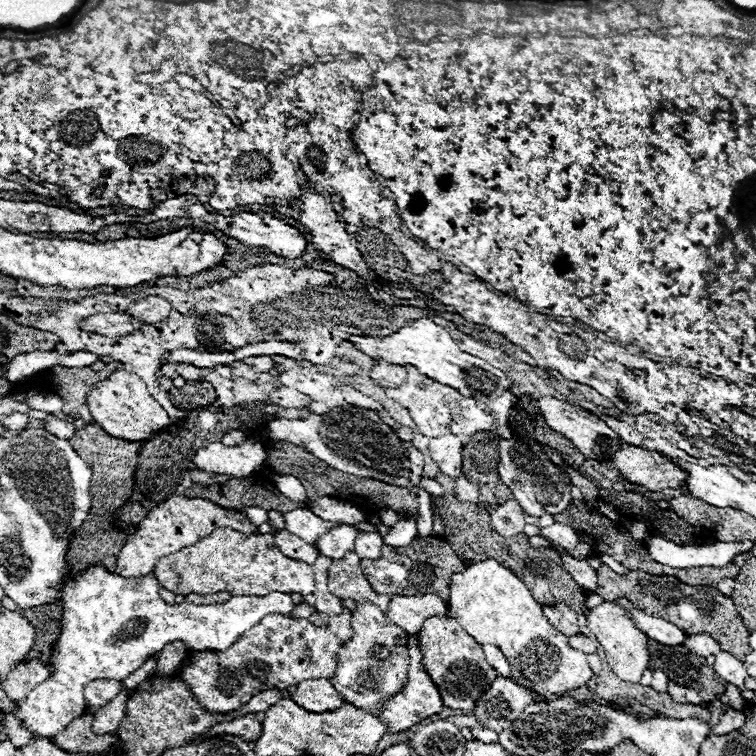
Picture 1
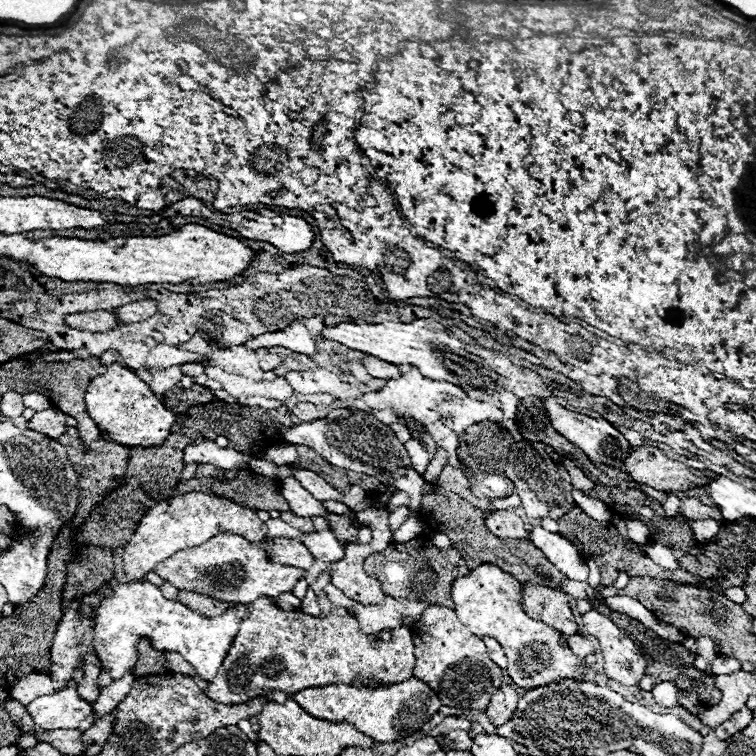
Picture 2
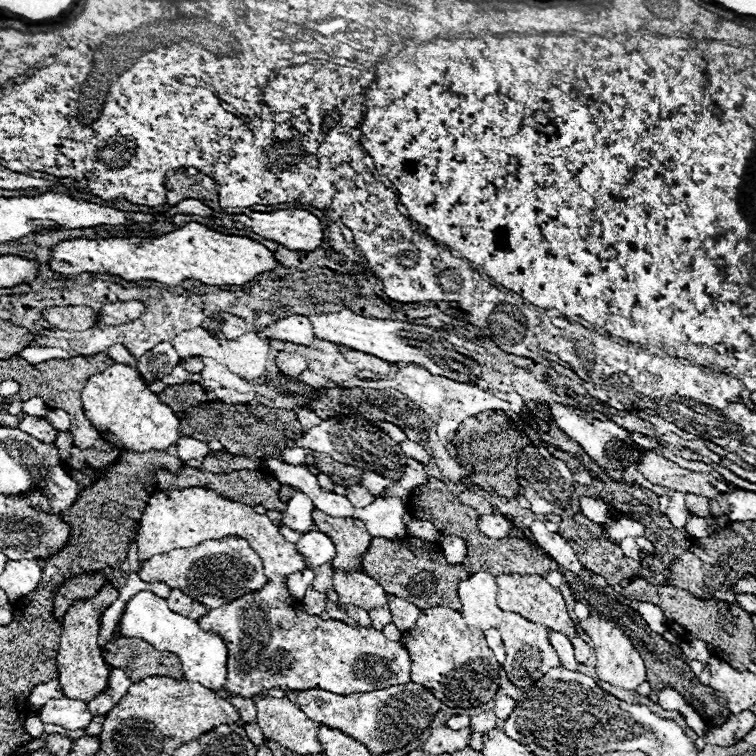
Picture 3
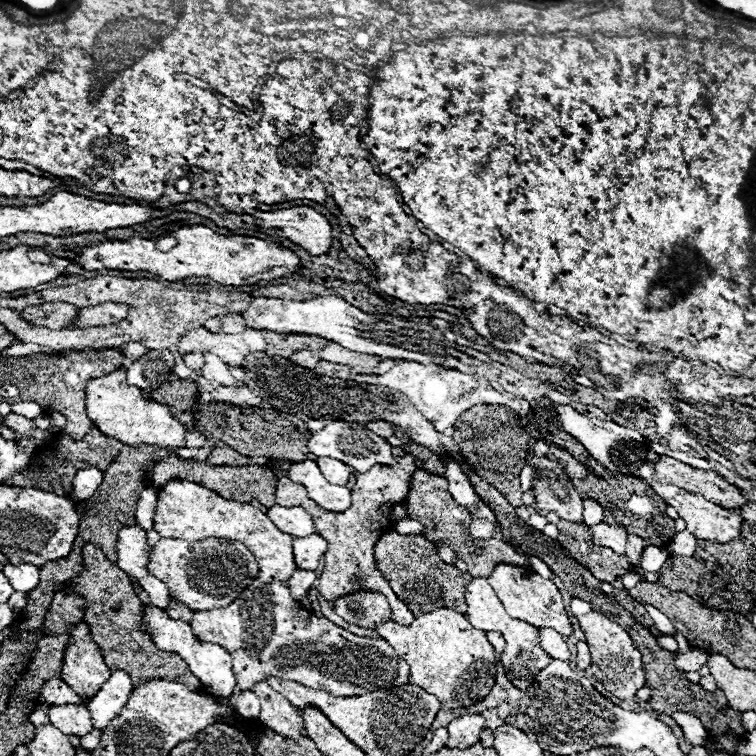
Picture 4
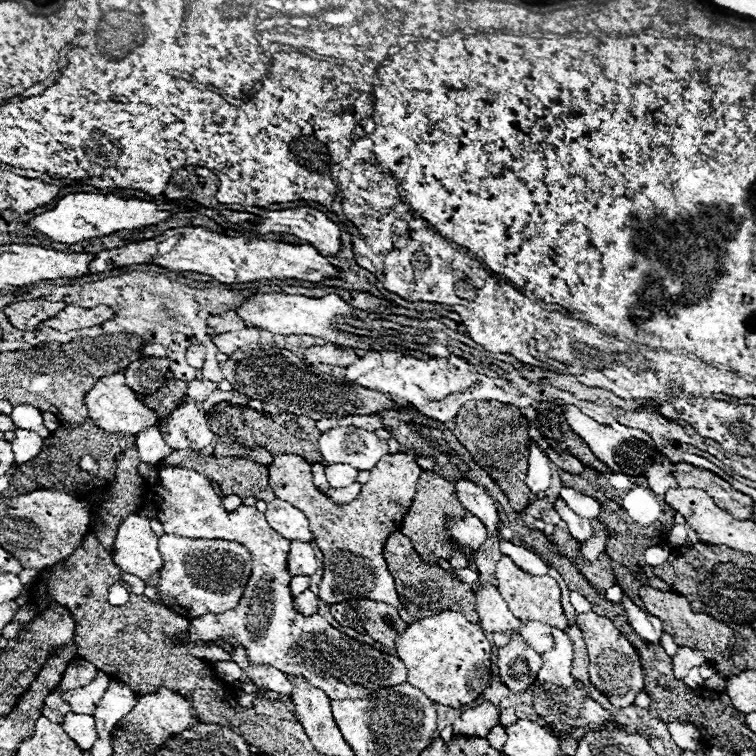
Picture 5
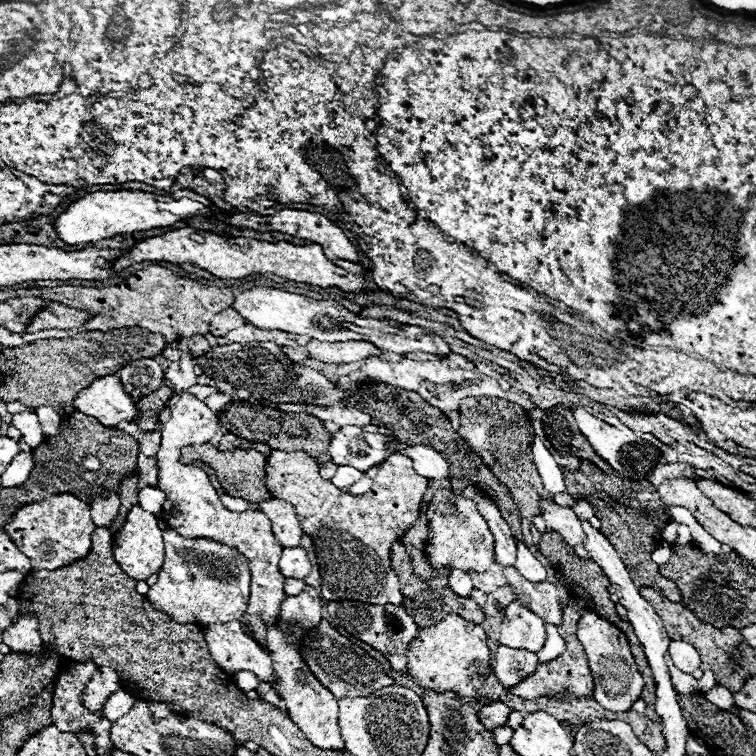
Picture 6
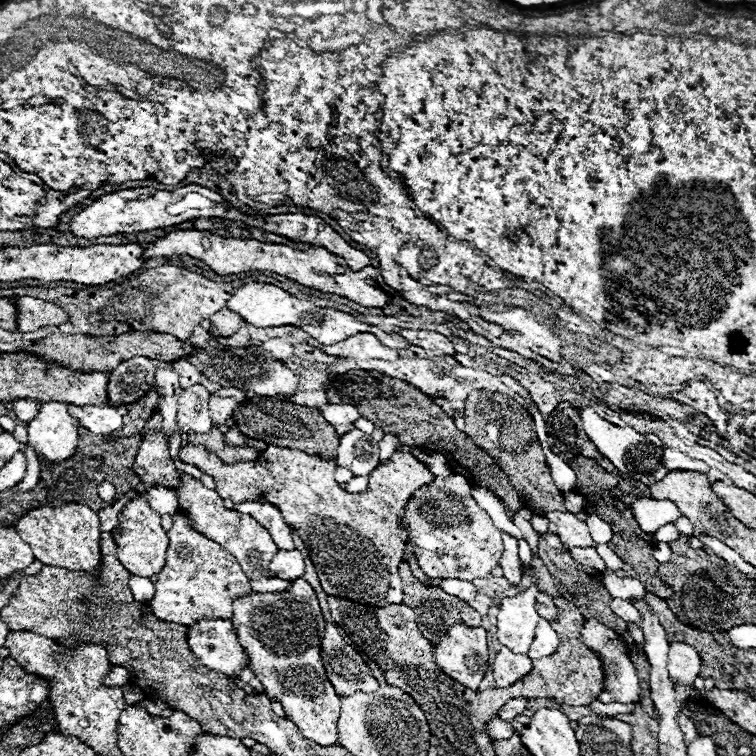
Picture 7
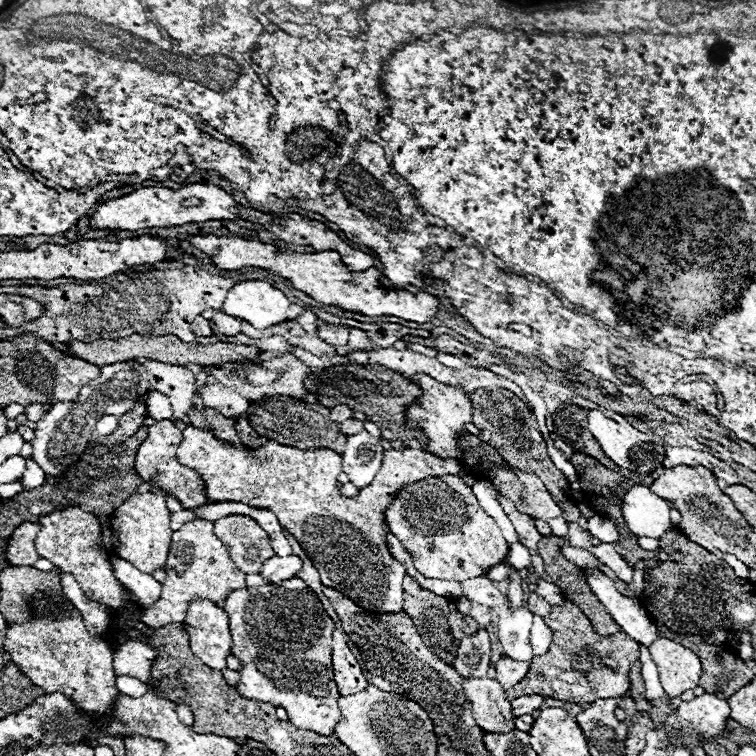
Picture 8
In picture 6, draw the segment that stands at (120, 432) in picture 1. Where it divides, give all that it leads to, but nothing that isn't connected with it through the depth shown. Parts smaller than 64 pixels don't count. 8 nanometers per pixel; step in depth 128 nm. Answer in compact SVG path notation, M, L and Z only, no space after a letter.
M102 376L96 378L82 394L76 396L74 406L78 412L96 418L102 426L112 428L120 422L134 422L138 408L132 398L120 386L120 378Z

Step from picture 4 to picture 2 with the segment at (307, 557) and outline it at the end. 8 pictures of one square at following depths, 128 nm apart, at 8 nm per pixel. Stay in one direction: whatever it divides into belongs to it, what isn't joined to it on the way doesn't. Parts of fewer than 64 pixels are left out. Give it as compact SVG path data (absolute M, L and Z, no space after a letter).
M322 530L322 532L314 532L310 536L302 536L302 542L308 546L308 550L312 552L312 556L316 560L338 562L340 558L344 558L346 544L342 544L334 536L332 530Z

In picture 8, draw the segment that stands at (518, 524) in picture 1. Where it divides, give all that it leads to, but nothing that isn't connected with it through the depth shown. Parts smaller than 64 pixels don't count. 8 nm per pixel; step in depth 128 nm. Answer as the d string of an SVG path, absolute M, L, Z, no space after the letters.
M440 476L426 478L424 482L414 482L398 492L390 508L386 510L386 524L390 532L404 544L410 552L416 570L426 578L456 580L464 582L468 578L484 576L492 566L502 564L508 554L508 542L504 540L496 522L480 508L472 488L460 476Z

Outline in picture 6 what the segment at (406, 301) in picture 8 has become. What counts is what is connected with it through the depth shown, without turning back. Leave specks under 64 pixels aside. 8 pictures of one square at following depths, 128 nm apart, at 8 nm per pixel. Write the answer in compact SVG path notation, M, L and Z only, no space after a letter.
M180 228L166 232L162 236L146 238L138 242L134 248L126 250L120 258L114 262L114 270L120 272L134 262L144 260L158 260L158 262L170 262L170 264L194 264L206 272L210 272L216 278L228 280L240 280L250 274L276 274L286 280L304 282L320 288L336 286L348 292L362 292L364 274L362 266L348 262L348 260L328 260L322 246L308 244L308 246L294 246L290 242L262 242L254 238L224 238L206 230L194 230L194 228Z

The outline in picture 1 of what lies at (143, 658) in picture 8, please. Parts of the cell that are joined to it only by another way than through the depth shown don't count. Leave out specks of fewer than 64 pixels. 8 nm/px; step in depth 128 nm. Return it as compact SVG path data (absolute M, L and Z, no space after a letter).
M28 660L28 662L20 662L10 674L8 678L2 682L2 690L8 694L8 698L12 698L14 702L24 700L26 694L40 682L44 682L48 678L48 668L40 662L40 660Z

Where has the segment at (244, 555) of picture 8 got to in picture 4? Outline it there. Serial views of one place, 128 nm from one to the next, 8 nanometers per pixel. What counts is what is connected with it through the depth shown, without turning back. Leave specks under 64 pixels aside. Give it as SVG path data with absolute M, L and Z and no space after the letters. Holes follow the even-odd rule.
M190 424L190 426L186 426L186 430L188 430L188 436L186 436L186 446L188 448L198 448L198 446L204 446L208 440L204 438L204 434L200 434L198 430L194 430L194 426ZM170 480L156 496L154 530L160 538L180 538L186 542L208 536L240 540L258 558L258 578L230 606L196 612L190 620L198 638L216 642L232 654L234 678L240 690L252 690L256 682L264 682L268 676L294 680L306 688L326 690L334 696L362 696L408 682L408 662L384 638L356 636L326 618L316 618L292 598L288 580L298 568L292 552L294 538L278 530L266 514L252 504L226 500L186 480Z

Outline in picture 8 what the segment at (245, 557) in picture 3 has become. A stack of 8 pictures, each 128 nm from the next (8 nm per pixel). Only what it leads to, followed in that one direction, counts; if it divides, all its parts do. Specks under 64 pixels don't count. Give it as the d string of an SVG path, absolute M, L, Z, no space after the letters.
M196 518L186 522L180 530L172 532L170 554L166 562L166 580L162 582L160 598L142 612L142 622L150 628L160 628L174 622L184 622L188 602L192 598L208 598L210 602L222 602L232 590L246 588L246 574L236 568L226 546L212 532L212 522Z

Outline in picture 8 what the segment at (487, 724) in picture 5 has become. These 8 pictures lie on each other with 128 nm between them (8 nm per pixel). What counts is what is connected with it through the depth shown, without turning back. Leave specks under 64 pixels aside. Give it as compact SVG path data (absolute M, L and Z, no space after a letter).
M532 694L532 696L520 696L516 700L512 700L512 714L520 716L520 714L532 714L534 710L538 710L542 706L542 696Z

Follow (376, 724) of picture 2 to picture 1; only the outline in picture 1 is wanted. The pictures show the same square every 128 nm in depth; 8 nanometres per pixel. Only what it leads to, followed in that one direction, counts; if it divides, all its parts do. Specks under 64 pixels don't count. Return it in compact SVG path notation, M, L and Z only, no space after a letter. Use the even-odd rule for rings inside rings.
M412 634L410 636L410 642L408 642L408 648L410 648L410 668L408 668L408 682L406 686L402 688L402 692L398 692L396 696L388 698L386 700L386 706L380 714L380 720L388 724L388 730L390 732L402 732L402 730L408 730L410 726L418 724L420 720L424 718L430 718L432 714L440 714L444 702L442 702L442 696L436 688L436 684L432 682L430 674L426 674L426 670L422 668L422 650L420 650L420 638L418 634ZM326 678L300 682L290 698L298 706L304 706L304 710L314 710L314 712L328 712L346 704L344 698L338 696L334 686Z

